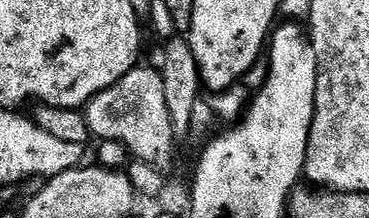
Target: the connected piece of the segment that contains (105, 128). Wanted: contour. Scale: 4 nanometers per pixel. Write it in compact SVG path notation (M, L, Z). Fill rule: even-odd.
M146 64L128 72L117 84L105 88L87 103L85 107L88 128L96 139L104 142L120 142L128 155L140 162L150 162L166 168L175 154L177 135L171 117L169 104L165 104L163 75L158 69L150 70Z

